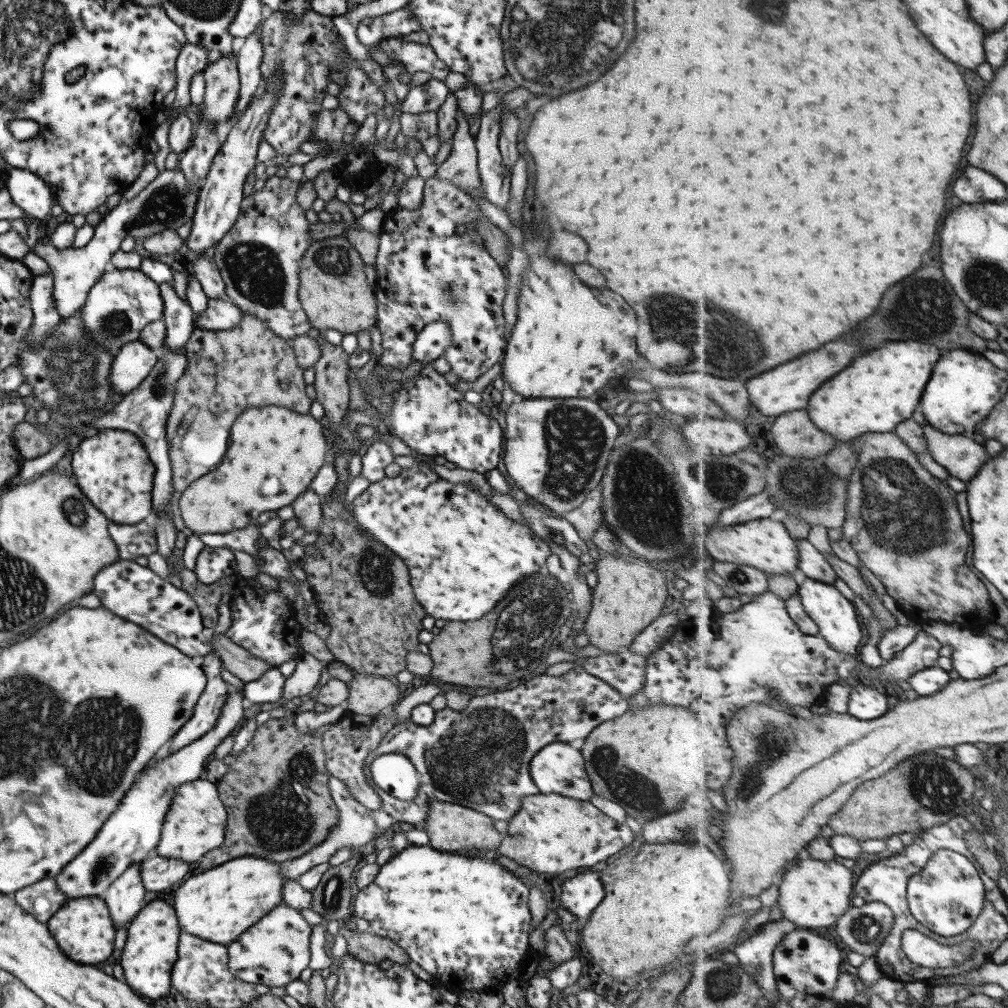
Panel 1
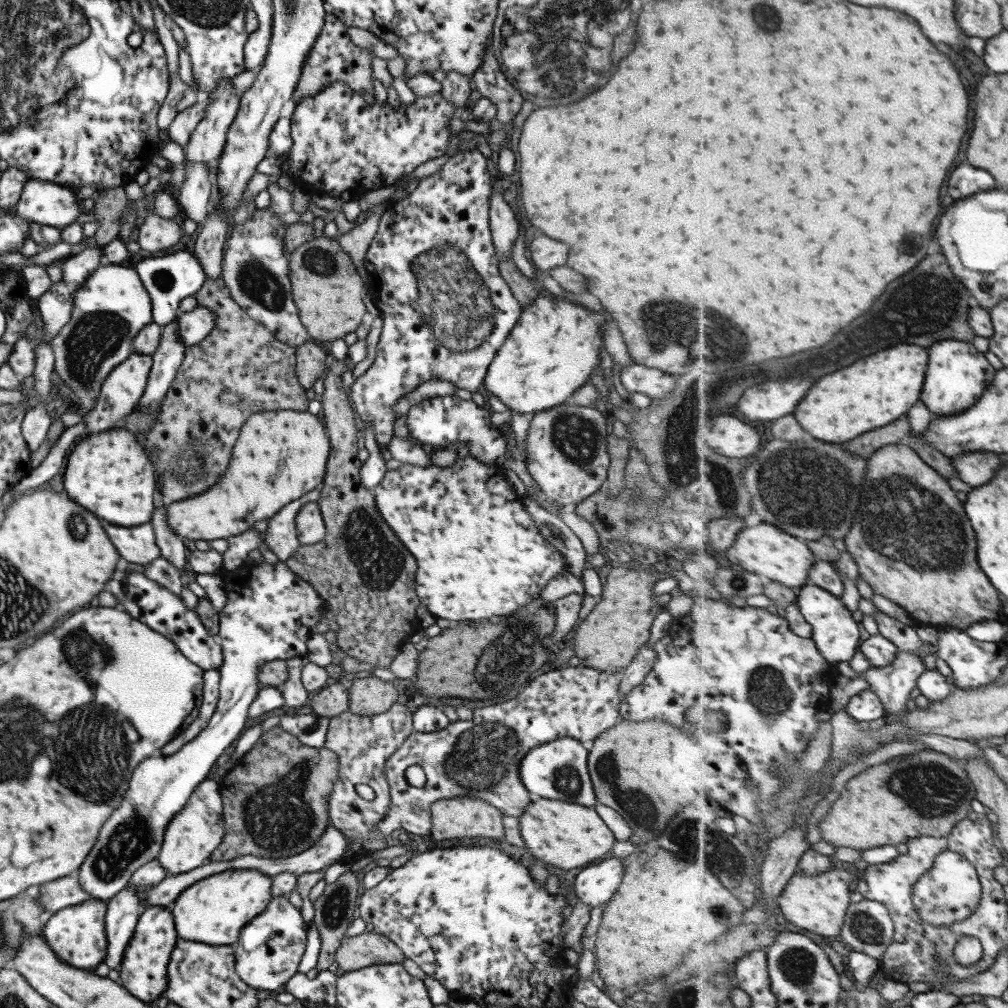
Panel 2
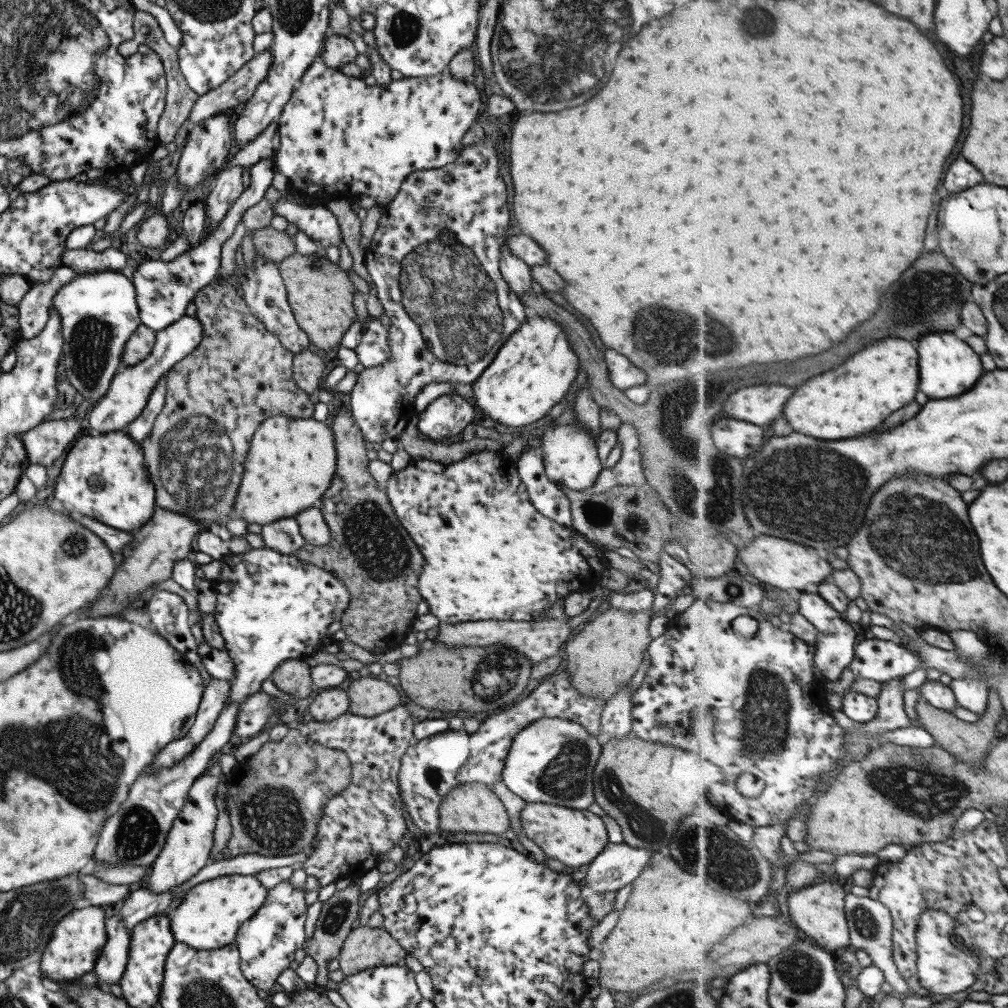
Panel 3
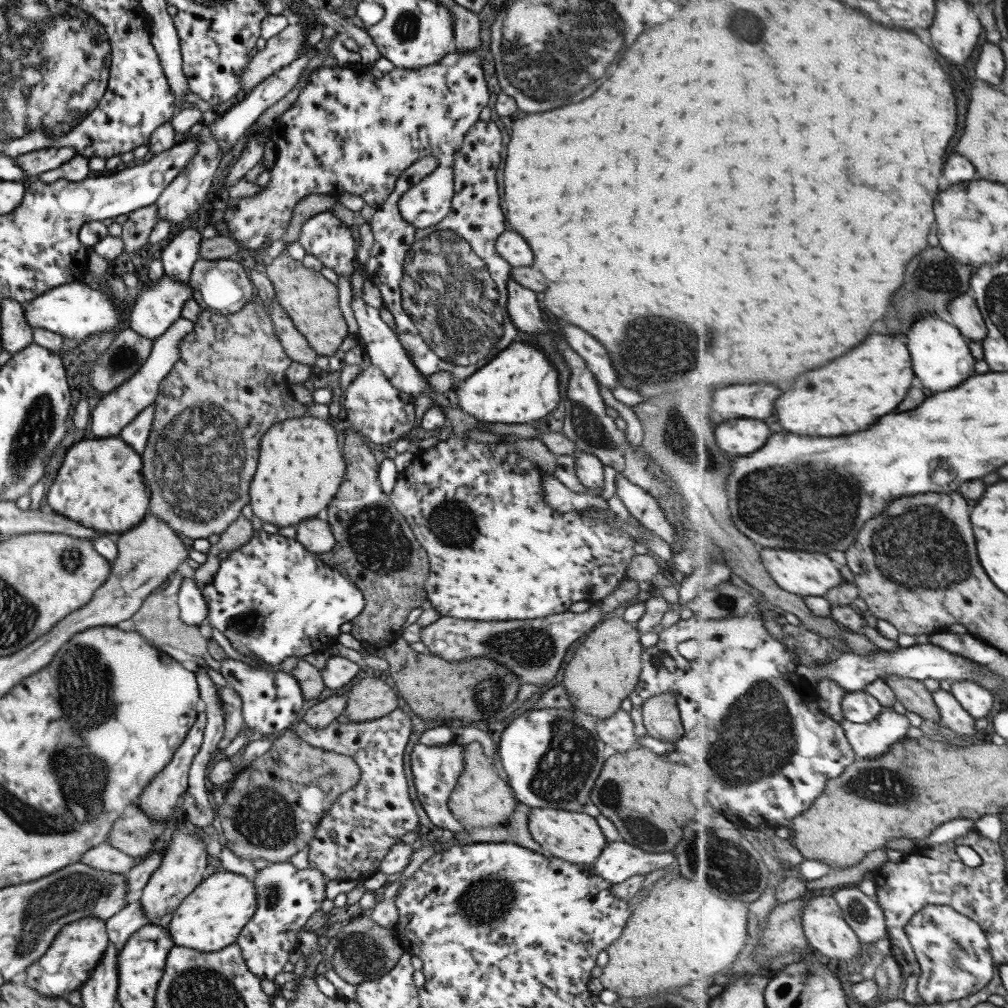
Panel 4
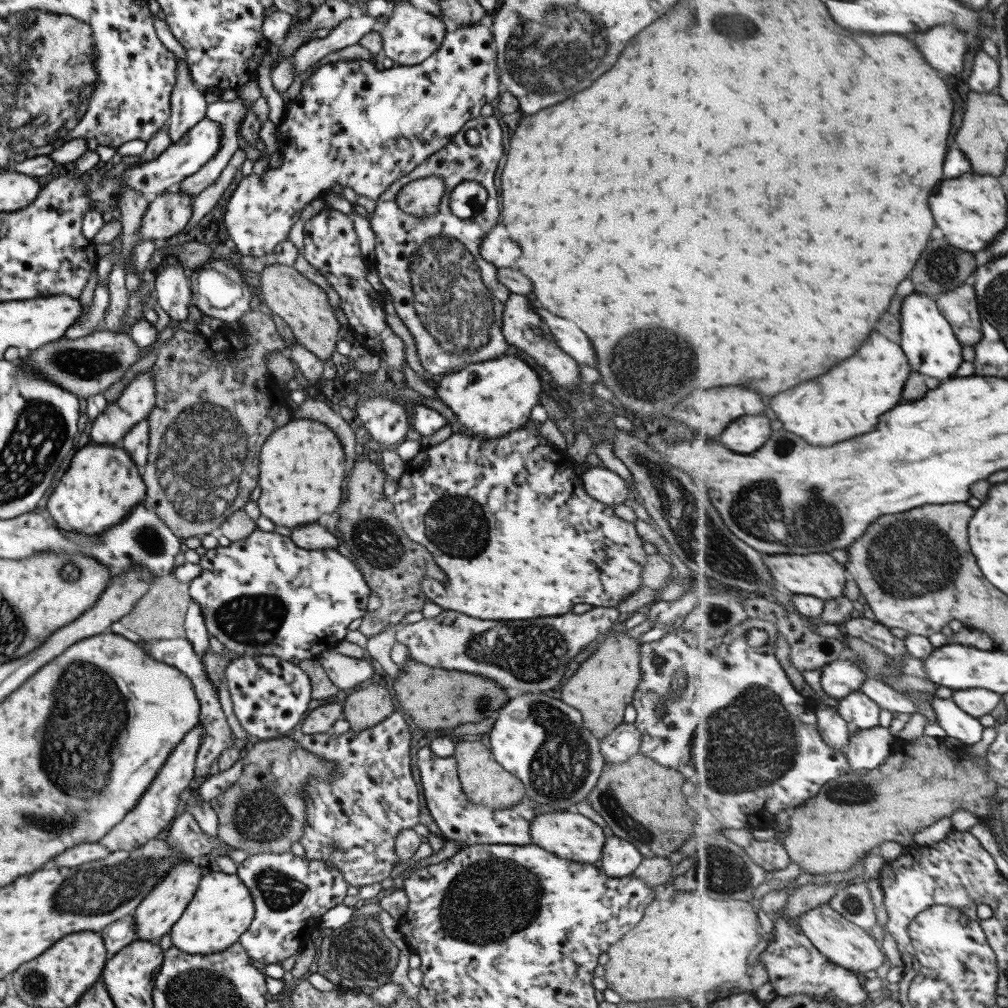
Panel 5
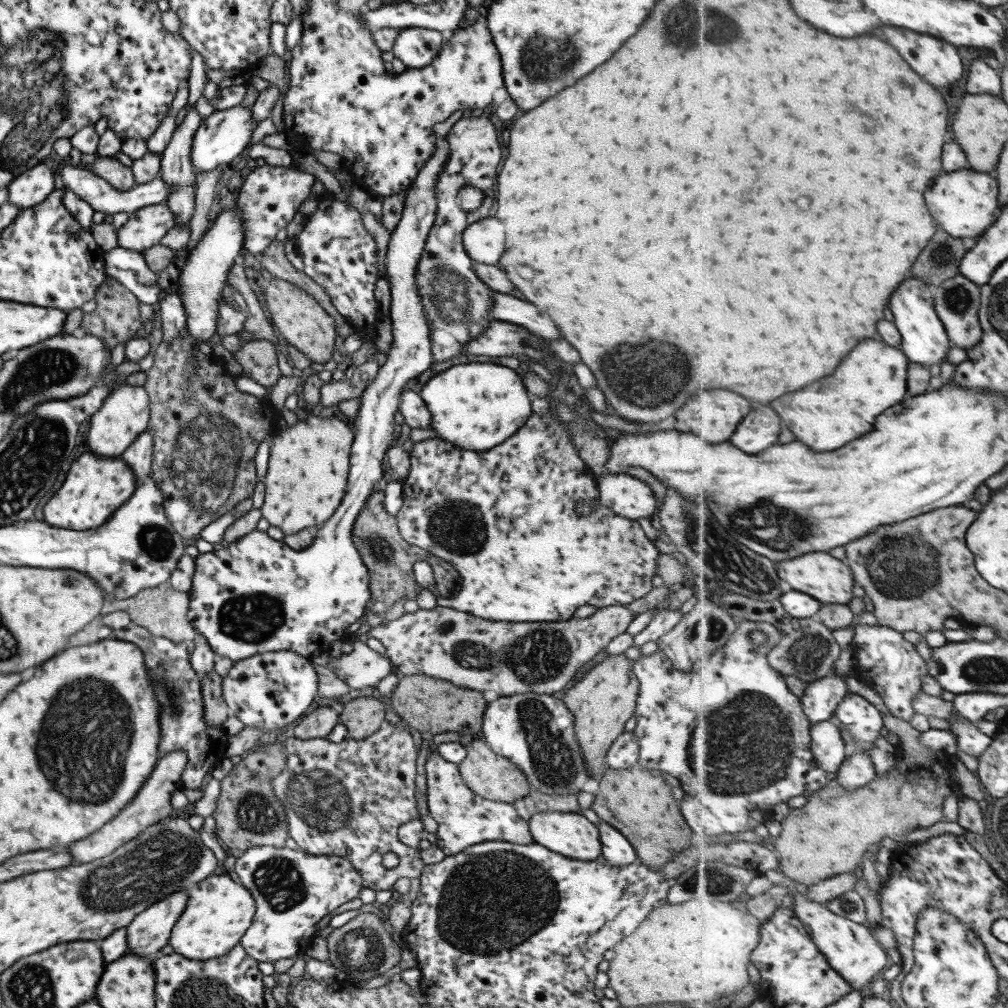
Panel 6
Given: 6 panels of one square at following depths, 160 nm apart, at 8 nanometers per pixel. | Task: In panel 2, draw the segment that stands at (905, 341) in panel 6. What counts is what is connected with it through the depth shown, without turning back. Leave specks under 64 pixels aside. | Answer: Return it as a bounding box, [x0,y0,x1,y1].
[923,340,997,414]

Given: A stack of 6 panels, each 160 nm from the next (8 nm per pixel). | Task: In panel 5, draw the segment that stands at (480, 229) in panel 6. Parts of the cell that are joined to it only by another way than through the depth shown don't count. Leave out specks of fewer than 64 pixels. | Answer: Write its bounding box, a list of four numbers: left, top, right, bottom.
[479,224,521,268]

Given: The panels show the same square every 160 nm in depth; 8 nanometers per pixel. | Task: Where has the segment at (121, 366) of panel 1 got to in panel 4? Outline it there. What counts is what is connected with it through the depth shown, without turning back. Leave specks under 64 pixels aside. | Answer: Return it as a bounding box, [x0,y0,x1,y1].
[90,317,193,438]

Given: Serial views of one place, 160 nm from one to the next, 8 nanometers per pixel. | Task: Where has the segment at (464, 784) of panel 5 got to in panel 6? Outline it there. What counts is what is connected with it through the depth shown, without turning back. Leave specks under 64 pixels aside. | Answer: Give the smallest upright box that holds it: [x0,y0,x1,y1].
[456,737,530,803]

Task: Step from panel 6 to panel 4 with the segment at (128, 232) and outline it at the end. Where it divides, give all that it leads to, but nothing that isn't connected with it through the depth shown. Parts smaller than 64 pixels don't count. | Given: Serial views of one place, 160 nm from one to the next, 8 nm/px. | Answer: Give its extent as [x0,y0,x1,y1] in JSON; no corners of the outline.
[154,122,222,224]

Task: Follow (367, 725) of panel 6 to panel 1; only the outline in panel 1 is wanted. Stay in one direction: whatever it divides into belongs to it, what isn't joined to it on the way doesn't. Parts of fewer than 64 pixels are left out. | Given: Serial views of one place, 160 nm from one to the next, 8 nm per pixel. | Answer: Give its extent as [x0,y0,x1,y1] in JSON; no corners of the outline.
[344,673,399,715]

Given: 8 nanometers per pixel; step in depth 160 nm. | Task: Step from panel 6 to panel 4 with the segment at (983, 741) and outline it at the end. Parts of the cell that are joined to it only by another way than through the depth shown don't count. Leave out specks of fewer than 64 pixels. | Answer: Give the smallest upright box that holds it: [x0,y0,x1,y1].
[932,689,977,740]

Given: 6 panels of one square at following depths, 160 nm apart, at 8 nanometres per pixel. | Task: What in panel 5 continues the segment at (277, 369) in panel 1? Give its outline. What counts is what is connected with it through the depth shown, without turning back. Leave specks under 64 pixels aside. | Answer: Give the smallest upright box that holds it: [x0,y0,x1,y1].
[140,309,291,538]

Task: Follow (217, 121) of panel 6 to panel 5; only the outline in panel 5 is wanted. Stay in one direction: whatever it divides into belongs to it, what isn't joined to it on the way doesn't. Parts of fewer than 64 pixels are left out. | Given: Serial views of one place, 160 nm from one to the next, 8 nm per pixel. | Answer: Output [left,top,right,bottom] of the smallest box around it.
[120,117,221,199]

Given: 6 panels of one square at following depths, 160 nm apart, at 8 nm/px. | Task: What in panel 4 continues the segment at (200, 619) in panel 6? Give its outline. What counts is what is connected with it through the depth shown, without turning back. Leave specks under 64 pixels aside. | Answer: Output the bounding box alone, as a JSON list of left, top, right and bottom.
[201,529,365,667]

